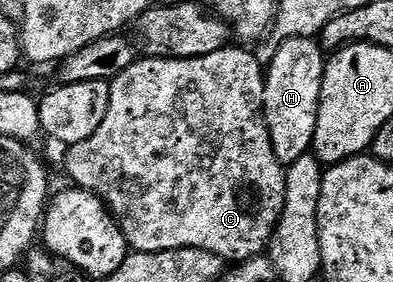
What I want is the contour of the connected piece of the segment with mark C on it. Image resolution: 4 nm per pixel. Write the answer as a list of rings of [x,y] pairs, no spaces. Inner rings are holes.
[[[236,44],[218,52],[210,52],[210,56],[201,58],[141,57],[134,64],[130,64],[126,72],[111,79],[110,100],[106,116],[102,116],[102,124],[98,124],[98,130],[92,136],[63,151],[64,166],[79,189],[89,190],[103,200],[133,251],[164,252],[170,248],[206,248],[206,252],[214,252],[219,258],[233,258],[231,261],[236,264],[244,262],[247,258],[259,258],[271,247],[276,226],[286,204],[288,179],[285,163],[279,162],[274,156],[274,144],[270,140],[270,132],[264,119],[265,77],[265,67],[258,64],[255,53]]]

